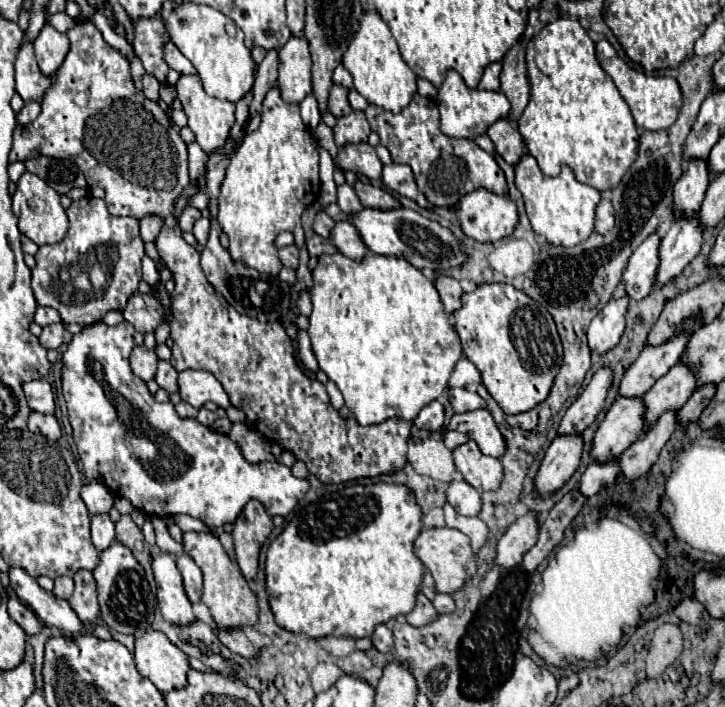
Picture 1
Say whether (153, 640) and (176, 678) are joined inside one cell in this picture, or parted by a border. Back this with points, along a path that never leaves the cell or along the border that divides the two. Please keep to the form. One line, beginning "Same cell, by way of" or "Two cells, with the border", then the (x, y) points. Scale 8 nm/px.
Same cell, by way of (172, 678)

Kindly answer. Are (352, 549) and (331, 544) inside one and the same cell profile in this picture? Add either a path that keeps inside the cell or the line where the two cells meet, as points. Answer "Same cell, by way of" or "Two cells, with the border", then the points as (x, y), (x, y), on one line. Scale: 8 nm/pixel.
Same cell, by way of (341, 548)

